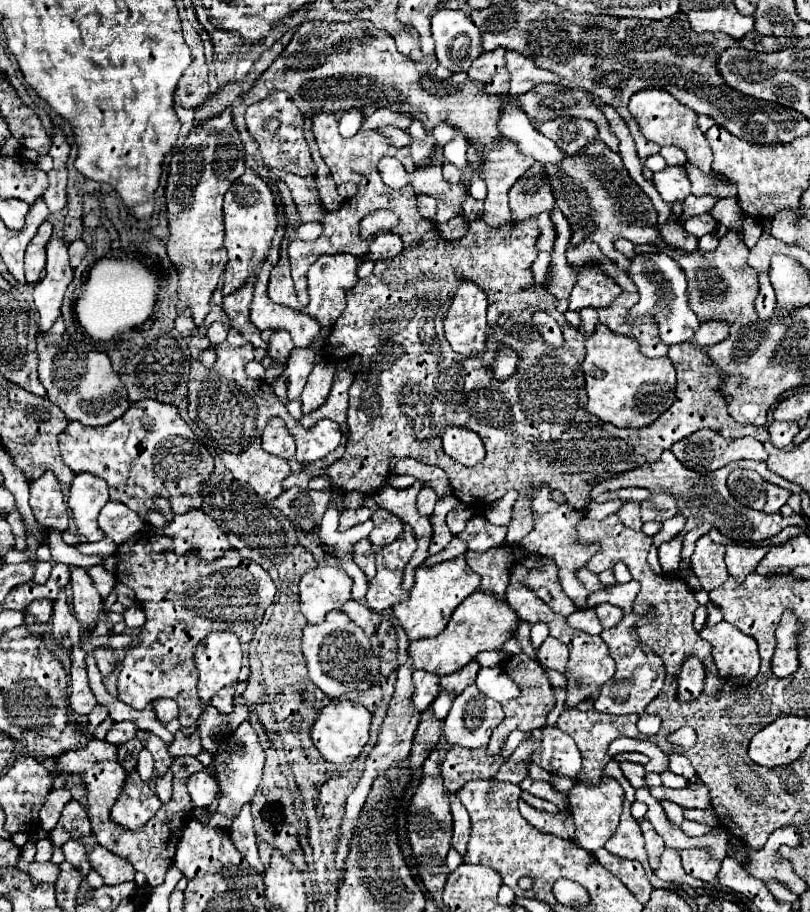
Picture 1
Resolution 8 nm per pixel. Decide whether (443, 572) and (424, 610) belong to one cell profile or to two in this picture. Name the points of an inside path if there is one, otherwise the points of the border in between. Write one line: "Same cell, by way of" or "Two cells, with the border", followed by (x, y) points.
Same cell, by way of (430, 591)

